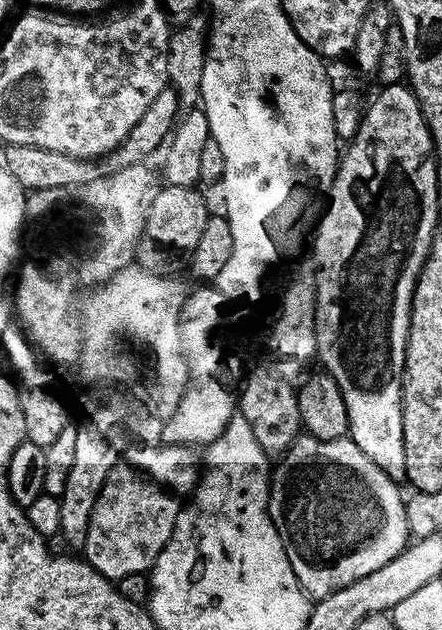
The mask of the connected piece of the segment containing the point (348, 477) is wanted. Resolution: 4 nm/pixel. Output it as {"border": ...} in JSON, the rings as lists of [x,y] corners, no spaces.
{"border":[[[299,436],[290,445],[290,449],[281,455],[279,462],[282,463],[276,466],[272,474],[270,518],[273,520],[278,534],[282,537],[286,555],[292,564],[292,572],[296,572],[296,580],[301,584],[302,589],[306,591],[307,595],[313,596],[315,599],[326,598],[332,592],[336,592],[340,588],[344,588],[372,572],[376,572],[376,568],[384,568],[384,564],[391,562],[406,549],[411,541],[410,533],[412,533],[412,527],[410,525],[410,518],[406,515],[406,502],[404,497],[402,498],[401,492],[398,491],[399,483],[395,479],[389,478],[379,466],[372,464],[372,460],[368,460],[368,456],[364,456],[364,452],[360,452],[360,448],[357,444],[351,442],[349,437],[337,438],[331,442],[322,442],[319,438]]]}

